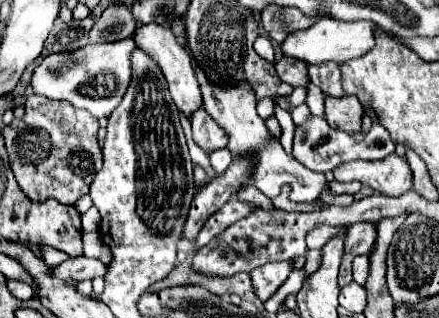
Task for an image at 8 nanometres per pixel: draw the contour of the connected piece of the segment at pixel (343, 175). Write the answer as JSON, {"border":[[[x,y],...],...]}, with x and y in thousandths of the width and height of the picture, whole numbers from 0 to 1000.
{"border":[[[895,484],[877,503],[809,503],[772,516],[763,535],[768,572],[822,572],[877,616],[913,616],[941,585],[936,528],[923,497]]]}

